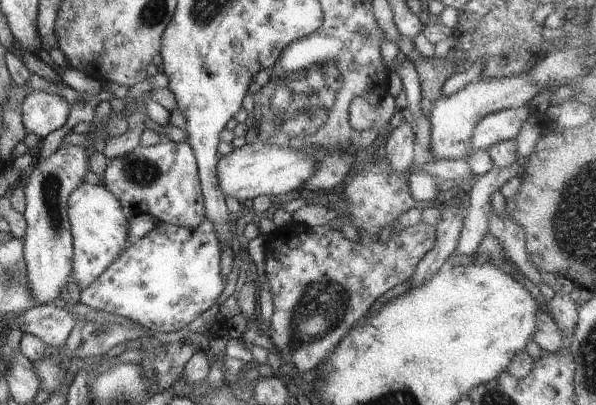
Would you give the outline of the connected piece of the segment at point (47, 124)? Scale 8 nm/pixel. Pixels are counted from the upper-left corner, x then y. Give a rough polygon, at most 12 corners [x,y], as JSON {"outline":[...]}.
{"outline":[[32,91],[20,109],[26,132],[42,140],[66,124],[70,103]]}

